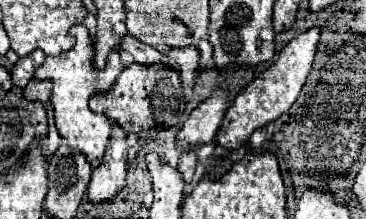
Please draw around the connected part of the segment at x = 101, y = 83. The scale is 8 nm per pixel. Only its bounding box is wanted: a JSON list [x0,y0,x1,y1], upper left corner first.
[34,24,124,166]

